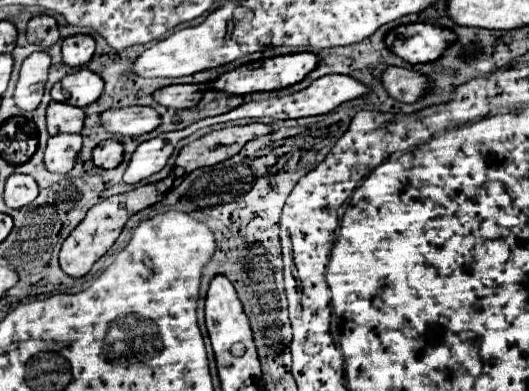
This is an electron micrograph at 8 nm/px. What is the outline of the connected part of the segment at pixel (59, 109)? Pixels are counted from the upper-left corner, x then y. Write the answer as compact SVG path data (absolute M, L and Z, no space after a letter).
M52 100L48 104L48 112L46 112L46 122L48 122L48 134L56 136L56 134L64 134L64 132L80 132L84 124L80 124L80 120L84 122L84 110L82 108L74 108L70 104L62 104Z

